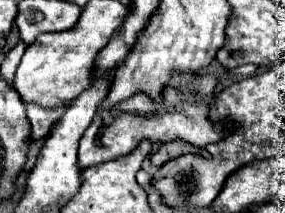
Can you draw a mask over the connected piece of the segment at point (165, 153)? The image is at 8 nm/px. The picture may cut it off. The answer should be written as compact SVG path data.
M172 140L172 142L160 144L160 148L154 154L150 154L150 162L154 166L162 166L166 160L180 156L180 154L186 154L186 152L190 152L190 154L198 152L202 156L208 156L208 152L204 148L196 148L196 146L192 146L190 142L184 142L184 140Z

